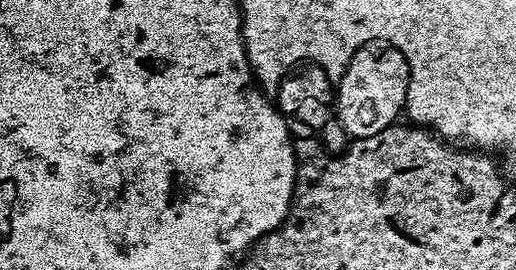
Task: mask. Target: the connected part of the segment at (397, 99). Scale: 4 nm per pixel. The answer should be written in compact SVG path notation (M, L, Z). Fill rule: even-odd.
M371 41L355 52L334 91L336 118L351 140L380 134L399 120L407 106L409 79L405 56L388 42Z

